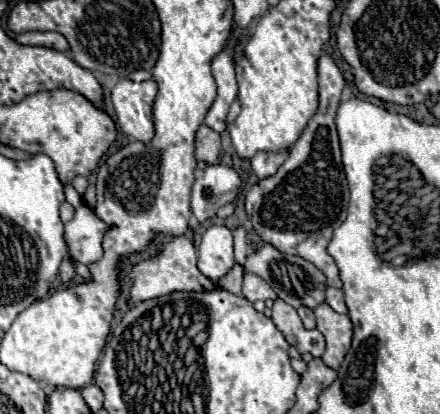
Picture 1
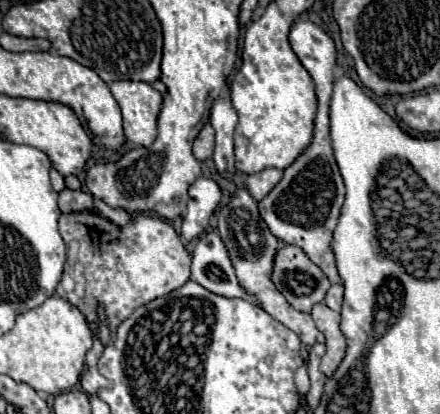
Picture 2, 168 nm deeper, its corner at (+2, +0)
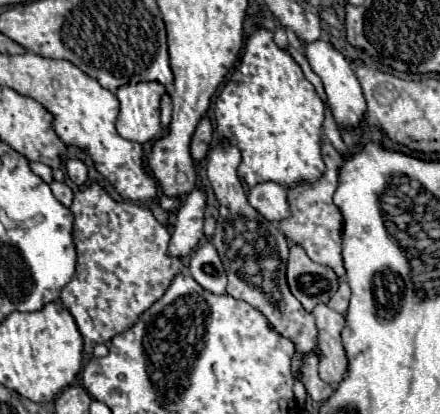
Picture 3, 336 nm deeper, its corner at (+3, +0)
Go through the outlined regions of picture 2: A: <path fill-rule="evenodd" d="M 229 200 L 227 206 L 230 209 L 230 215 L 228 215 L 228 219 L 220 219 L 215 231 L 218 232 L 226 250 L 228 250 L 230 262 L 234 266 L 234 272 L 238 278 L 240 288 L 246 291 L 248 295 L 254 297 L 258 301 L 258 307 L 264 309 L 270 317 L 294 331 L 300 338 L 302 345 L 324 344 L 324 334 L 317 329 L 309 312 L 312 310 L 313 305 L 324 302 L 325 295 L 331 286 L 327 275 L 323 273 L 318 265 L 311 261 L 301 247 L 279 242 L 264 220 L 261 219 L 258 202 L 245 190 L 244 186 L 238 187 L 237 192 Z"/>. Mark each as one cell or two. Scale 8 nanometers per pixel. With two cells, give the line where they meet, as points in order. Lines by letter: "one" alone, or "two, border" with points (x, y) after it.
A: two, border (282, 244), (274, 256), (273, 267), (270, 272), (271, 281), (291, 305), (308, 313)

